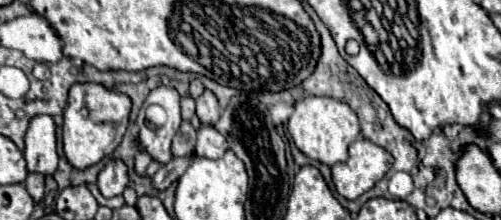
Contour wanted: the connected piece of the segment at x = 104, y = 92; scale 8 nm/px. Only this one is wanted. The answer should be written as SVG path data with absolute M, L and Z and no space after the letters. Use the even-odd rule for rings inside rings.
M83 82L73 84L69 90L69 102L63 122L63 150L71 166L83 170L97 164L103 156L109 156L121 142L131 112L131 98L103 84Z

